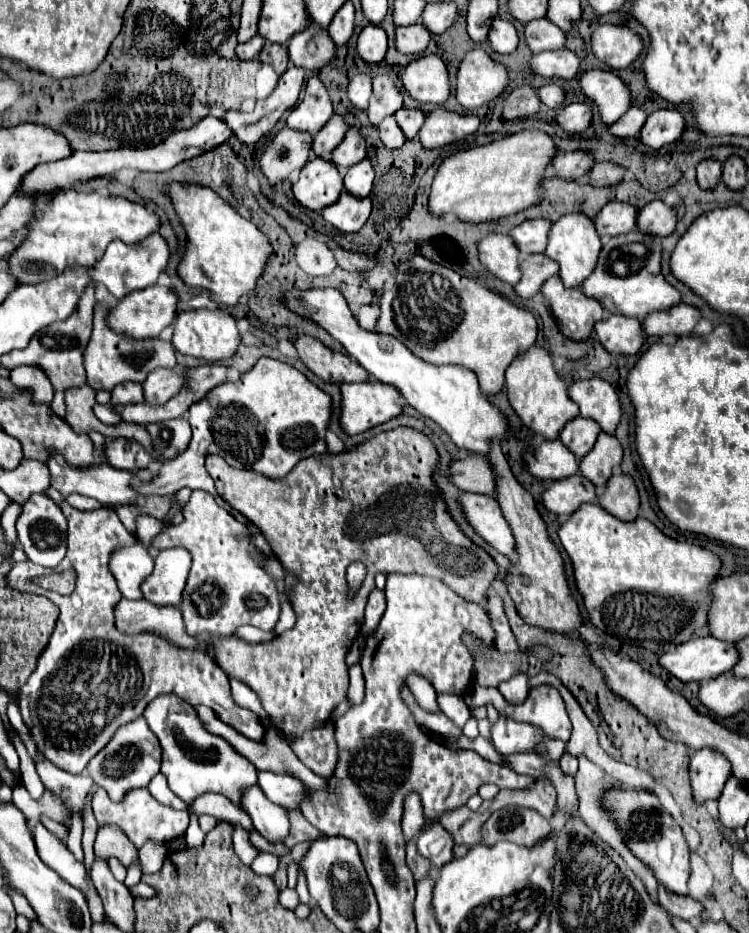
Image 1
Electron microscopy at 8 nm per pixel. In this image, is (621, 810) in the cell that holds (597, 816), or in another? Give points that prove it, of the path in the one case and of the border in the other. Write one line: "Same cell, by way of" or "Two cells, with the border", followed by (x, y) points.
Two cells, with the border (622, 788), (609, 791), (604, 804), (608, 812), (611, 812), (612, 818), (619, 824), (629, 849), (632, 849), (632, 852), (653, 870), (658, 881)

